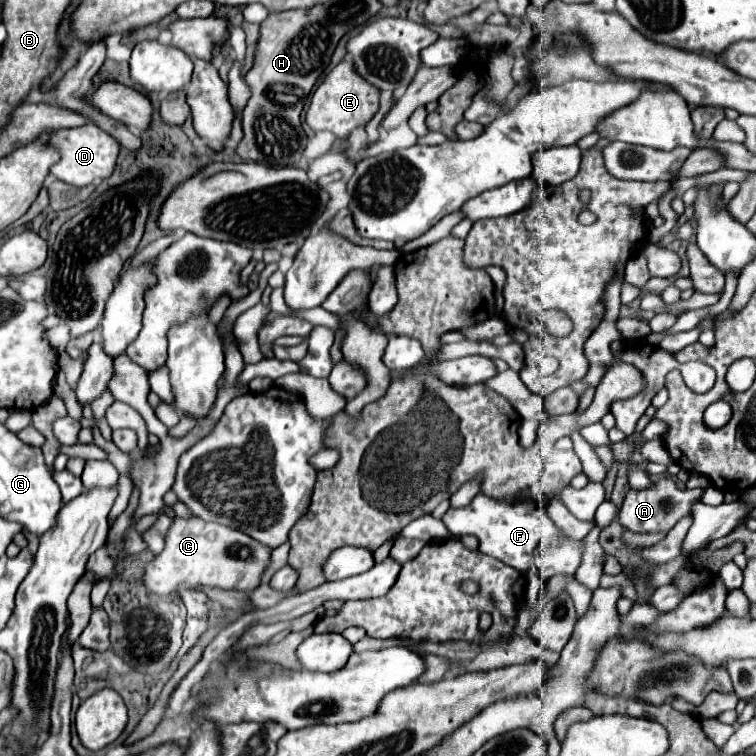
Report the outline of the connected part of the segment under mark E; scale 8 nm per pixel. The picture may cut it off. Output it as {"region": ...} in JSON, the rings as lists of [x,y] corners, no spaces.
{"region":[[[349,60],[339,62],[327,76],[325,80],[317,86],[317,90],[311,96],[311,106],[307,110],[305,122],[309,124],[311,130],[319,132],[319,130],[329,130],[333,132],[337,138],[345,140],[351,130],[355,130],[357,126],[365,126],[373,114],[379,108],[379,90],[371,84],[367,84],[355,70],[353,64]]]}

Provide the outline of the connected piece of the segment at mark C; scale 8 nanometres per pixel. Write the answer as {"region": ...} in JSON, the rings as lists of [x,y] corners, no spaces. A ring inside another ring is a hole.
{"region":[[[195,514],[189,518],[175,516],[167,532],[163,552],[145,566],[143,584],[157,596],[169,596],[179,592],[183,586],[189,590],[199,586],[223,590],[255,590],[259,586],[263,568],[269,564],[269,554],[271,548],[259,544],[239,530],[199,520]],[[243,548],[247,548],[247,552],[243,552]]]}

